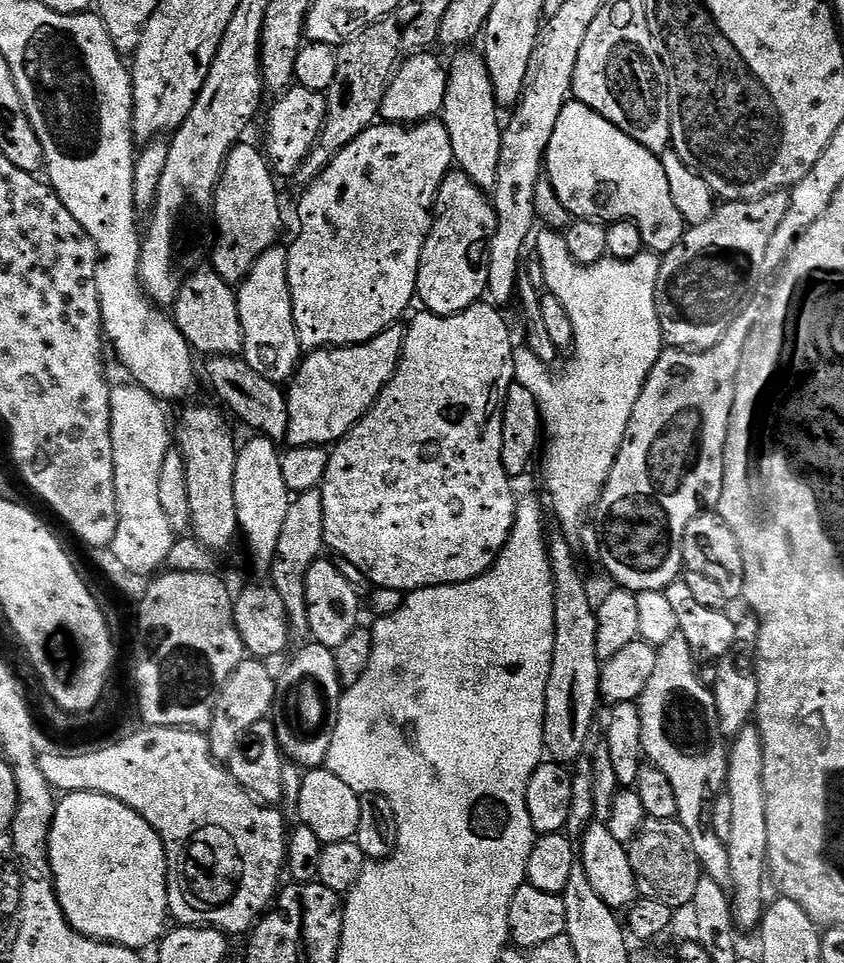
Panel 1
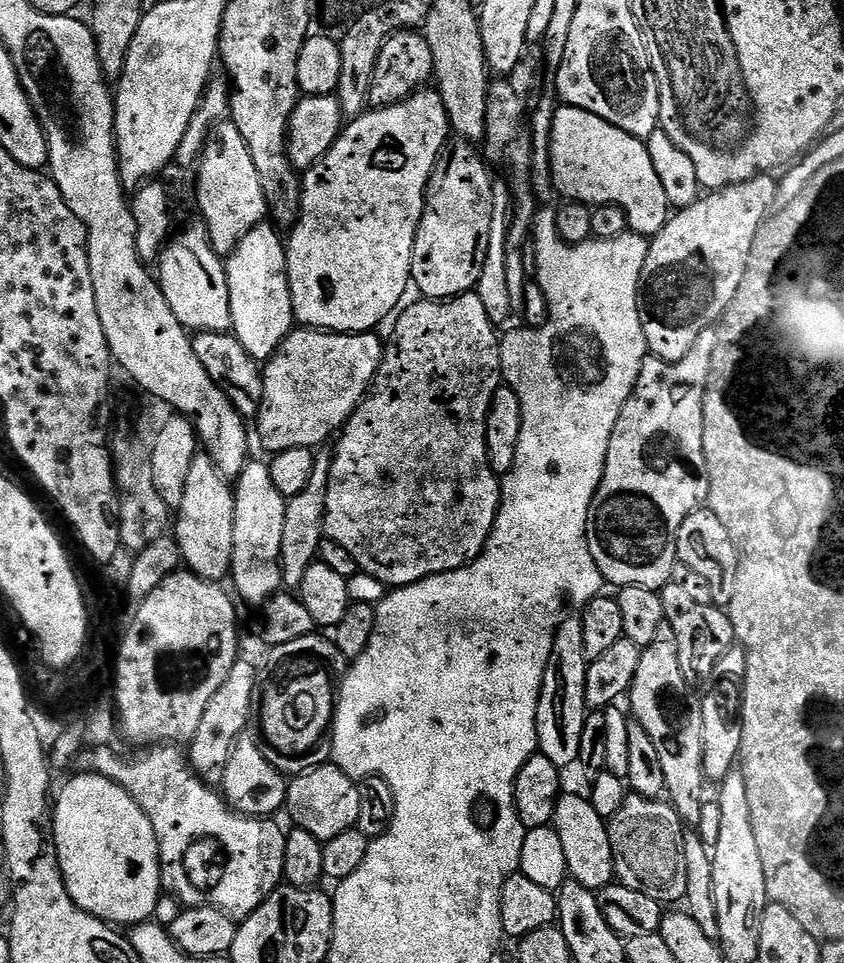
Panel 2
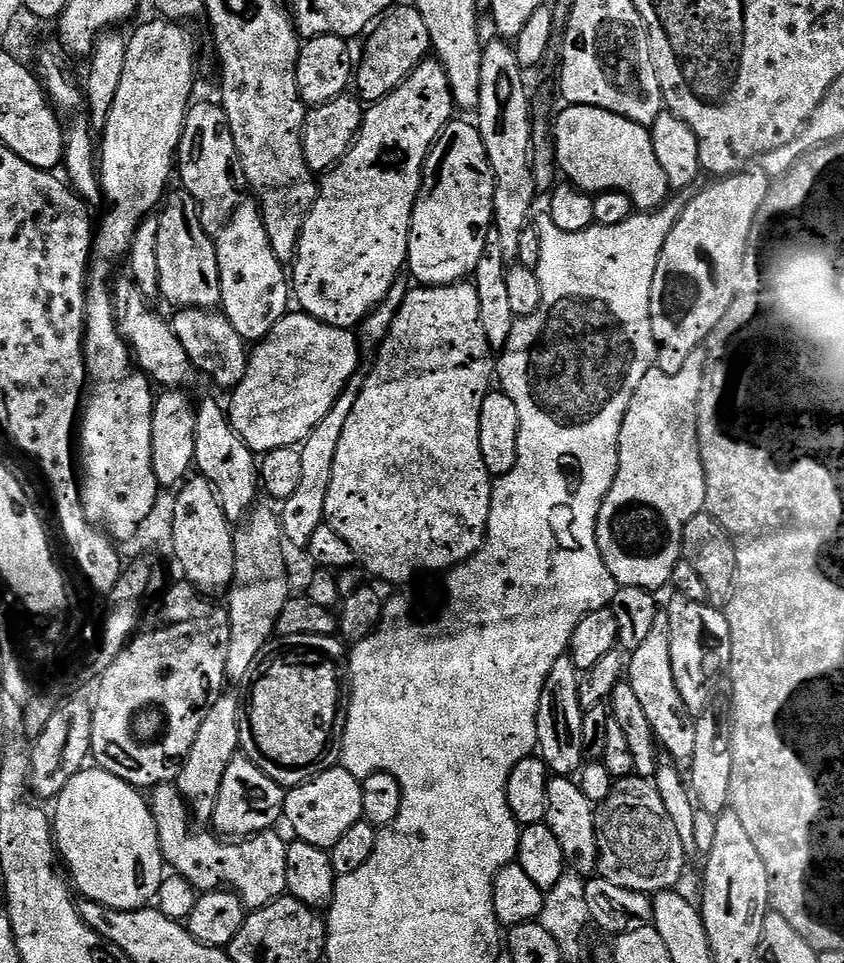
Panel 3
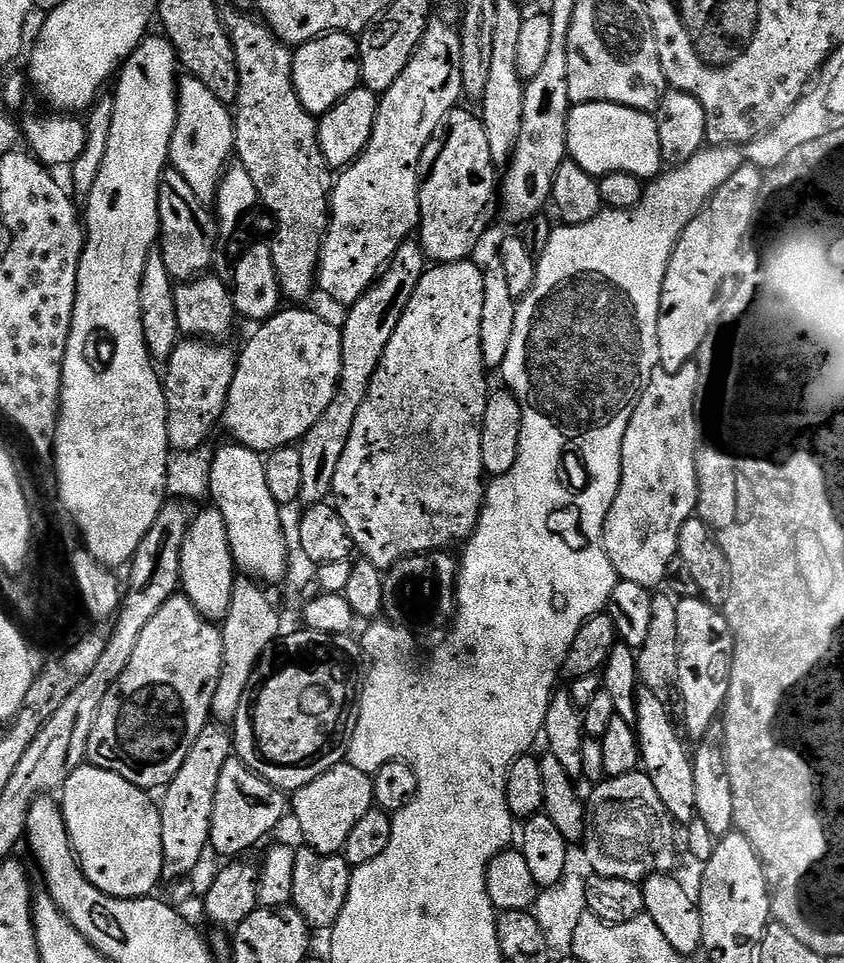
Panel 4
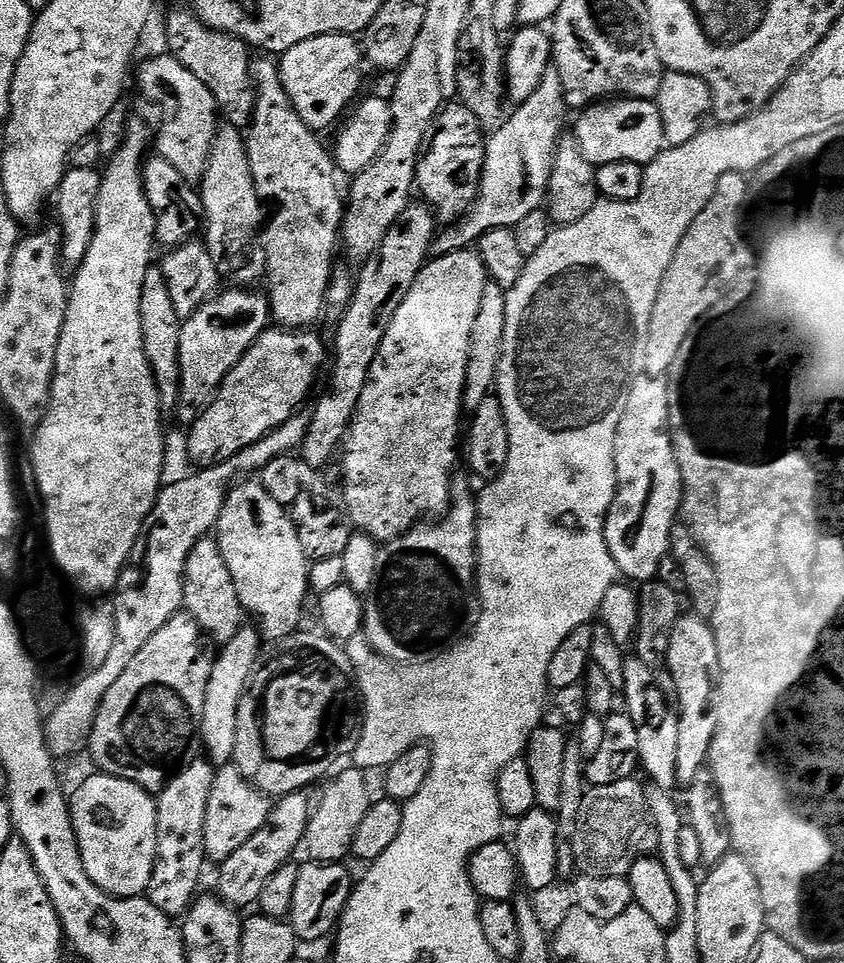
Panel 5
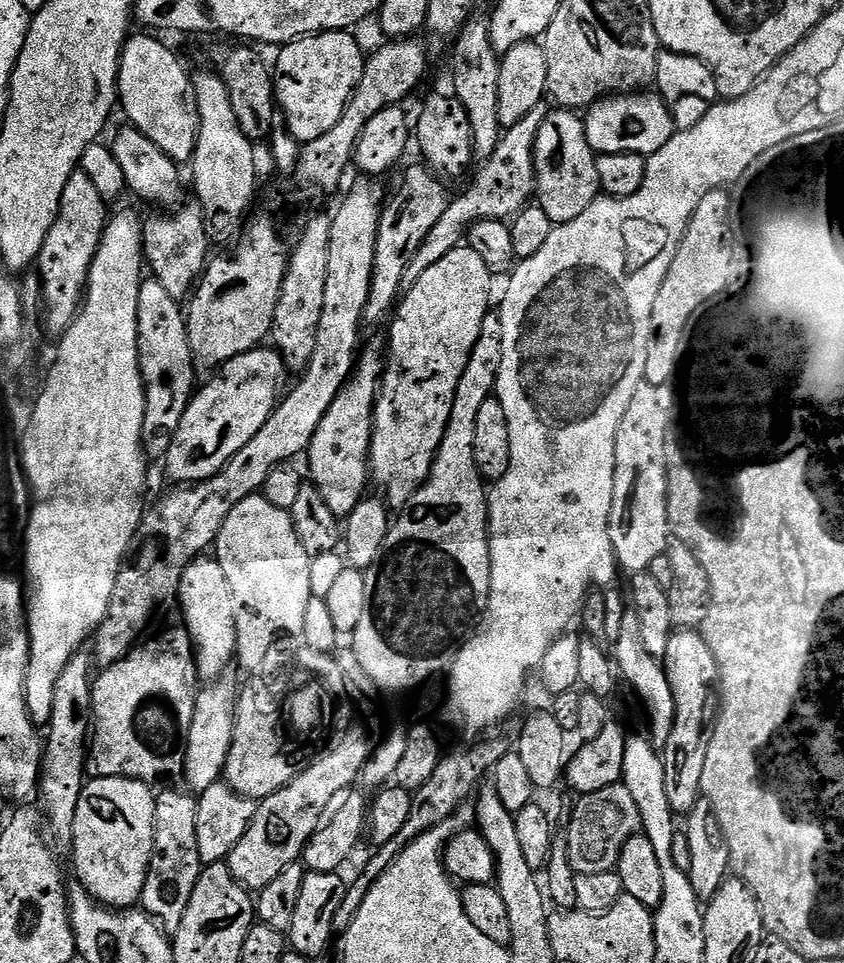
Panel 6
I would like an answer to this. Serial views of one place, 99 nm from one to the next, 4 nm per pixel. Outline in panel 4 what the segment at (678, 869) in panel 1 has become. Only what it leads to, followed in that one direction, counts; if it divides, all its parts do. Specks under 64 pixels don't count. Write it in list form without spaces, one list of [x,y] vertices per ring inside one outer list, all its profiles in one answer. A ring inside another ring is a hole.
[[[637,770],[605,778],[593,788],[586,796],[582,841],[593,873],[635,884],[649,876],[671,873],[676,864],[677,825],[662,806],[662,798],[658,798],[647,772]]]

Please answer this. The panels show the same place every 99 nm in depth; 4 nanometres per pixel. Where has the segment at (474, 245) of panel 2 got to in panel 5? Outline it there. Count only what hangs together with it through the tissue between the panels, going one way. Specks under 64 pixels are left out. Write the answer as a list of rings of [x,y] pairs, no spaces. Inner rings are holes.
[[[449,102],[433,118],[420,157],[416,163],[415,187],[422,195],[423,203],[432,209],[432,215],[441,225],[455,224],[471,210],[480,189],[480,175],[484,165],[485,133],[480,133],[481,121],[459,102]]]

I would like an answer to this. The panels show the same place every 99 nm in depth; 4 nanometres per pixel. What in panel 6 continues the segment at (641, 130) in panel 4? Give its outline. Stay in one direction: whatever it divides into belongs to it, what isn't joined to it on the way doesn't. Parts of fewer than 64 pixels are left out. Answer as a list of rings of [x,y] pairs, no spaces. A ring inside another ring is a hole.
[[[637,90],[631,94],[613,94],[597,100],[583,113],[582,119],[586,138],[593,152],[606,154],[622,154],[633,152],[645,158],[654,155],[677,131],[672,112],[664,103],[664,97],[648,90]]]

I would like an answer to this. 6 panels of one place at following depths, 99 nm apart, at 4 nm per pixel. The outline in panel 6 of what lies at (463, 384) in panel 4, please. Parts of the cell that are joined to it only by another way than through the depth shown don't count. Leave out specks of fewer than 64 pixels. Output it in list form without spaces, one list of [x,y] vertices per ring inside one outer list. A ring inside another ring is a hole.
[[[469,246],[455,248],[446,254],[446,258],[442,258],[439,262],[434,262],[434,266],[430,266],[430,270],[426,270],[426,274],[422,274],[422,278],[418,278],[418,282],[414,282],[414,286],[407,289],[406,295],[399,301],[398,307],[391,317],[391,320],[393,320],[392,329],[388,332],[388,348],[386,344],[386,367],[383,369],[382,379],[380,380],[376,409],[372,411],[372,445],[368,451],[368,466],[371,479],[374,481],[374,484],[376,480],[377,486],[386,492],[384,496],[389,509],[399,510],[403,508],[408,503],[408,499],[424,485],[430,470],[434,466],[434,458],[438,454],[438,446],[442,442],[442,438],[446,434],[446,426],[450,422],[450,410],[454,406],[454,394],[458,390],[458,382],[466,370],[466,362],[478,342],[480,327],[490,310],[488,295],[492,292],[492,281],[494,281],[494,276],[488,272],[486,263],[482,262],[481,255],[477,254]]]

